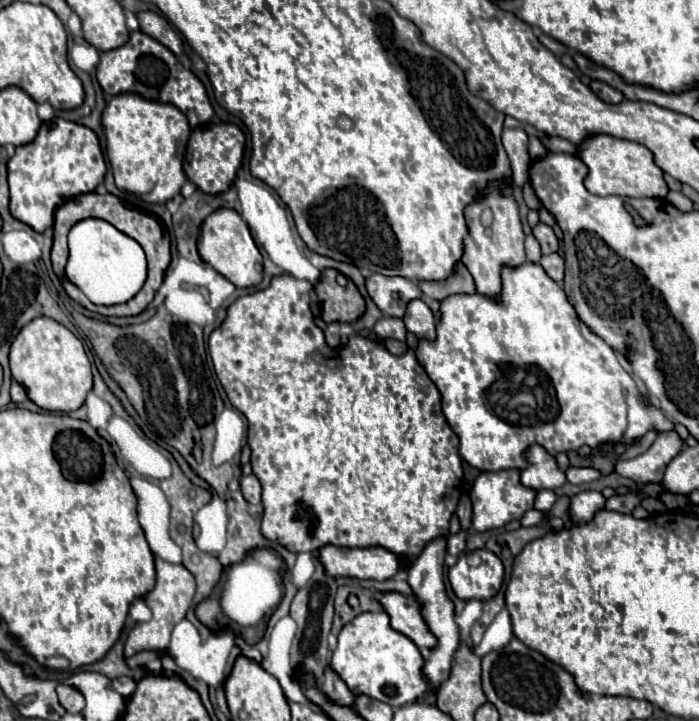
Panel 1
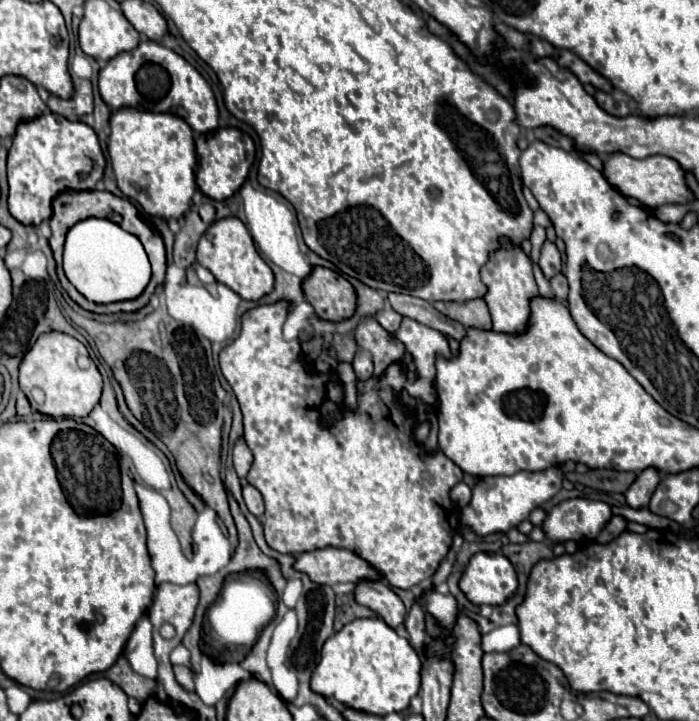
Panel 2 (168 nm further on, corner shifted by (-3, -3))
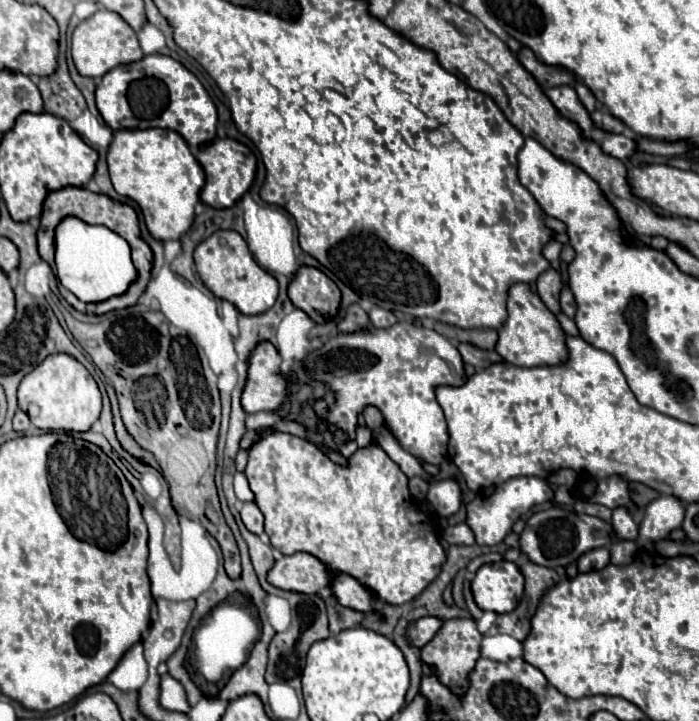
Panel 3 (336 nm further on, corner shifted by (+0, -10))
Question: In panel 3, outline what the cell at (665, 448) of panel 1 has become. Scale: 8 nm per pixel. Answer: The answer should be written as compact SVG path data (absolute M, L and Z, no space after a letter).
M619 506L613 510L613 520L611 520L615 532L619 538L623 540L635 540L637 534L639 534L639 526L637 526L637 520L633 516L633 512L625 506Z

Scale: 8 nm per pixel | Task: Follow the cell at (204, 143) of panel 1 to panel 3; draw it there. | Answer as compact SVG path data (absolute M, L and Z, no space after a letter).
M215 138L197 148L197 160L205 170L205 186L201 190L201 200L211 208L229 208L233 206L251 186L255 178L257 160L255 154L241 142L233 138Z

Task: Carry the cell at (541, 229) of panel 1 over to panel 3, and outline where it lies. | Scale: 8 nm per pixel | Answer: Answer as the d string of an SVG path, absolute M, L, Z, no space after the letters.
M553 268L545 270L545 272L537 278L535 286L537 286L537 294L539 294L539 298L545 302L545 306L547 306L553 314L555 314L555 312L561 312L561 310L559 310L561 278L559 278L557 270L553 270Z

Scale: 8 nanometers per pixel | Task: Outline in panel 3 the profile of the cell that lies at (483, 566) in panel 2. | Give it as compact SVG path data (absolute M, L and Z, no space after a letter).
M507 560L483 564L471 582L471 592L481 610L511 612L523 596L523 576L517 564Z

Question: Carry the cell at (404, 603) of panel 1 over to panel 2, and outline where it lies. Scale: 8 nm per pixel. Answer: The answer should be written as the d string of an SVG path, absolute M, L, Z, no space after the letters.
M360 579L354 589L354 599L378 613L390 627L398 627L406 617L406 609L400 597L380 579Z

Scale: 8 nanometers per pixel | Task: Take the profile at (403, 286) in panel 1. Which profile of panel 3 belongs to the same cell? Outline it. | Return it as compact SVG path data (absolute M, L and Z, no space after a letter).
M459 342L457 350L459 350L463 362L475 366L477 370L487 368L493 362L501 362L501 356L495 350L481 350L481 348L477 348L473 344L467 344L467 342Z

